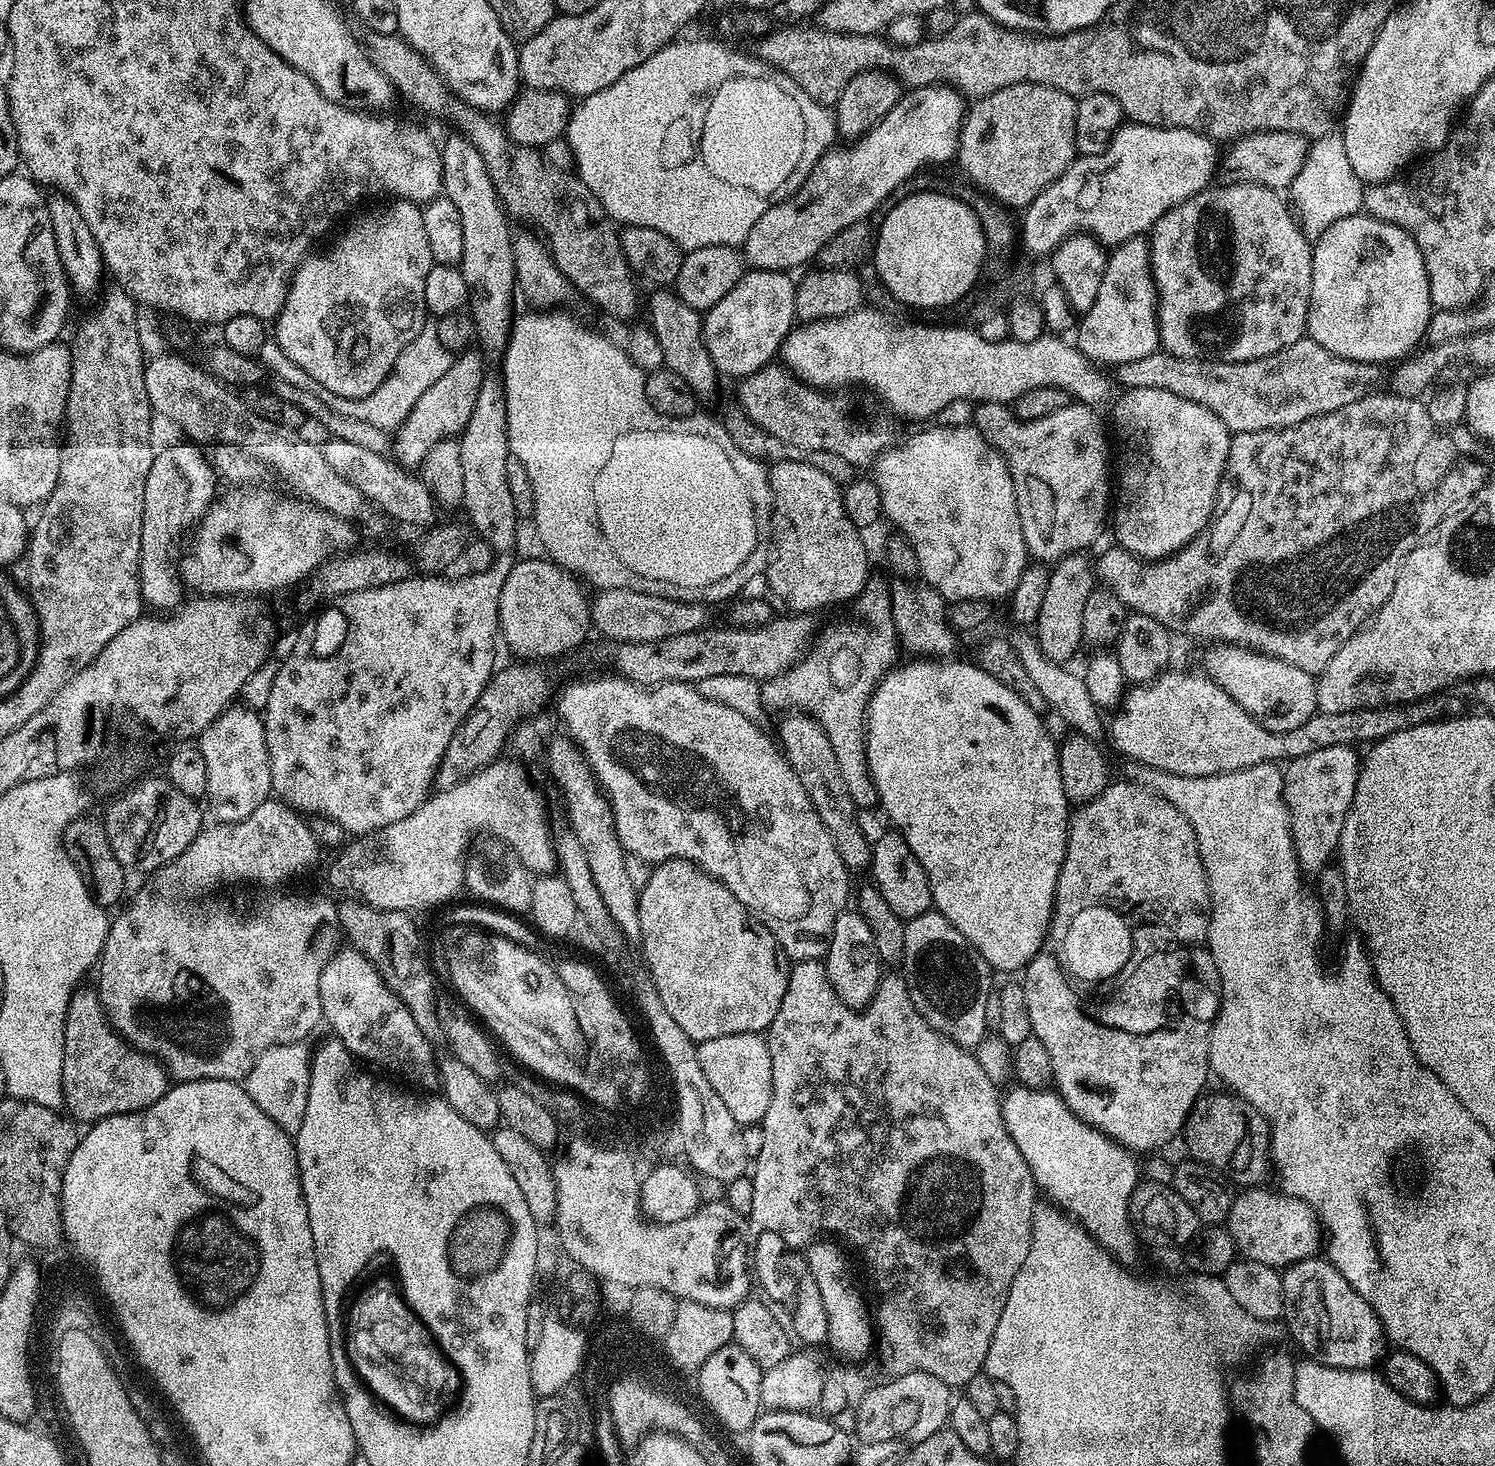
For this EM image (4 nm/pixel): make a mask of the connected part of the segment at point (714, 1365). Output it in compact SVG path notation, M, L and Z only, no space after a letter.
M730 1342L710 1358L702 1366L698 1376L700 1382L700 1396L704 1404L729 1428L732 1432L747 1433L752 1423L762 1411L760 1402L760 1377L762 1369L746 1354L746 1350L739 1348L736 1343Z

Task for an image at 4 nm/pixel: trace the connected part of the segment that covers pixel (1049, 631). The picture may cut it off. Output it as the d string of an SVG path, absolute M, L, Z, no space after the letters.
M1084 554L1064 556L1055 561L1054 567L1048 573L1046 598L1042 602L1042 610L1038 610L1034 625L1036 641L1040 643L1042 654L1046 654L1048 660L1068 662L1079 650L1080 644L1085 643L1082 634L1082 609L1086 607L1086 598L1098 584L1093 561L1088 561L1086 557Z

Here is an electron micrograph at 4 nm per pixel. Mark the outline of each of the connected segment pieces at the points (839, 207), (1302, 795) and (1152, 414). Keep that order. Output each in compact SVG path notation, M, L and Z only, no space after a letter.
M933 86L914 88L905 91L899 102L870 131L855 141L853 148L833 146L818 158L814 170L802 182L802 186L790 198L778 202L750 230L744 240L742 253L747 267L752 270L770 270L771 272L788 272L792 268L803 269L807 260L815 261L822 246L834 238L846 226L867 221L868 215L875 213L879 204L887 195L895 193L904 179L910 178L922 166L944 166L956 155L956 142L960 139L960 125L964 123L966 111L965 97L955 88Z
M1351 744L1326 746L1322 750L1314 750L1310 754L1296 756L1287 761L1284 773L1284 802L1288 805L1288 817L1292 827L1292 848L1296 851L1296 860L1305 873L1319 873L1321 868L1329 867L1328 860L1337 855L1342 826L1346 822L1346 814L1352 805L1354 790L1358 782L1358 774L1362 763L1361 753Z
M1130 388L1123 395L1112 408L1112 424L1120 439L1120 493L1114 496L1115 543L1142 560L1165 560L1185 548L1216 511L1216 495L1232 436L1218 414L1198 406L1198 402L1178 398L1170 390Z

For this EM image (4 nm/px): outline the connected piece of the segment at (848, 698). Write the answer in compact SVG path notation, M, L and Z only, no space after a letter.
M869 579L865 589L854 601L856 612L862 619L857 624L832 624L829 628L821 627L810 651L804 659L799 660L792 668L787 668L782 674L771 676L760 685L761 702L765 709L799 710L813 716L826 730L826 738L830 738L830 746L834 746L834 755L838 758L838 766L842 770L842 778L846 781L846 790L850 790L850 798L854 798L857 806L877 803L876 787L868 769L866 758L866 717L868 703L872 692L880 680L898 663L896 648L898 637L896 627L892 625L892 593L880 580Z

